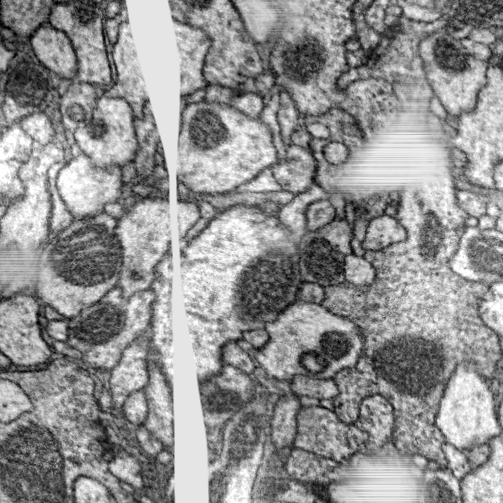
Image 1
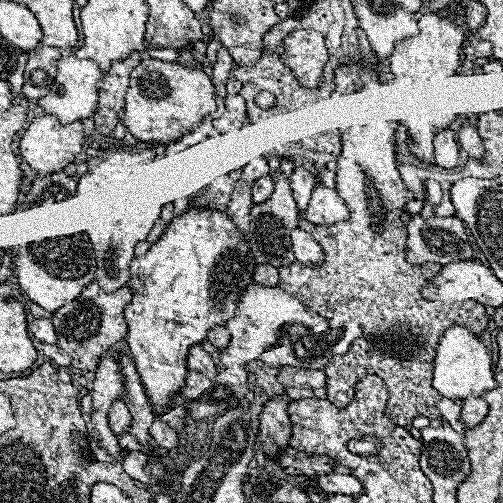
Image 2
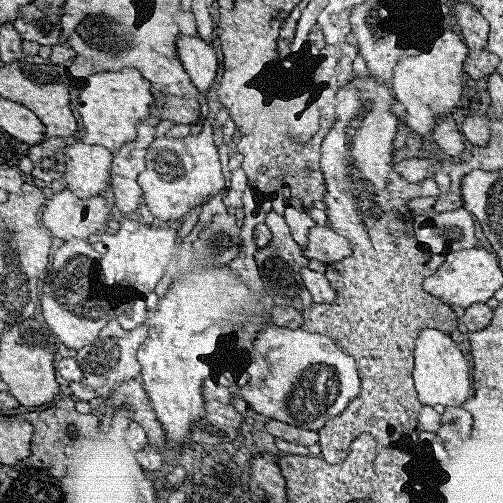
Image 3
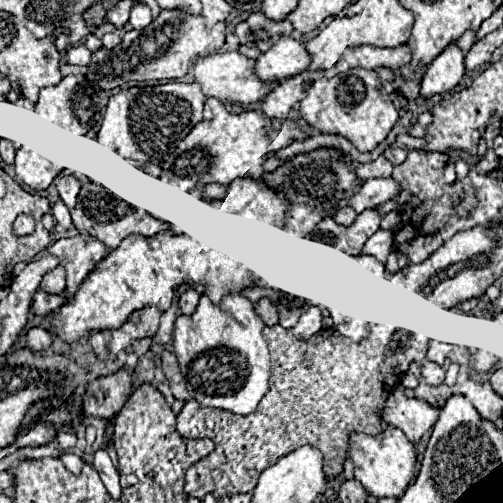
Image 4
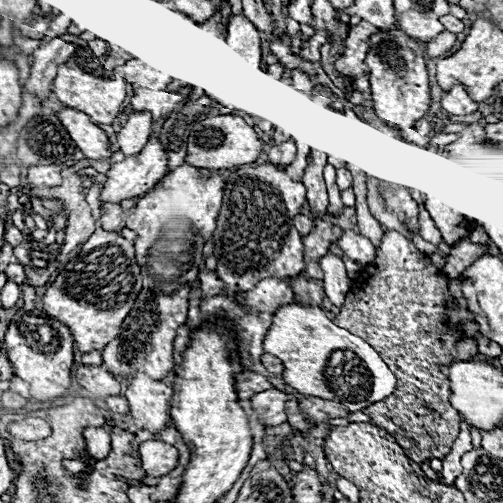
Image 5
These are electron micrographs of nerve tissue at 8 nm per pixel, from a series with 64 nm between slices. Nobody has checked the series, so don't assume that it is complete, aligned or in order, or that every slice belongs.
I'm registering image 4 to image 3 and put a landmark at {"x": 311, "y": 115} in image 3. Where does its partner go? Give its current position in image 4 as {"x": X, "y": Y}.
{"x": 474, "y": 203}

